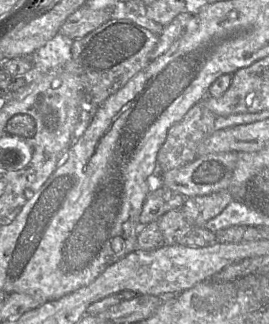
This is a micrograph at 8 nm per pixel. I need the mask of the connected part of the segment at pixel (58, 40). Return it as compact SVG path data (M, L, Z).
M57 33L52 39L50 39L45 45L40 47L37 51L35 51L31 56L21 56L24 58L28 58L32 63L32 67L24 74L24 78L26 83L30 83L35 80L37 77L49 72L58 67L63 67L72 56L72 45L73 39L64 36L61 33Z

